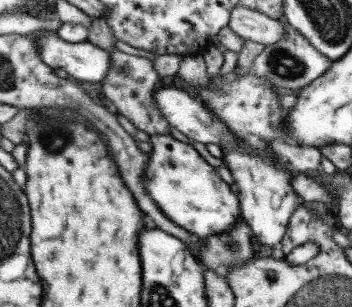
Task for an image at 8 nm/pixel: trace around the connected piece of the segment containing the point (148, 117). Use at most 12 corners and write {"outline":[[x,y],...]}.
{"outline":[[109,52],[102,94],[147,135],[170,135],[152,62]]}

